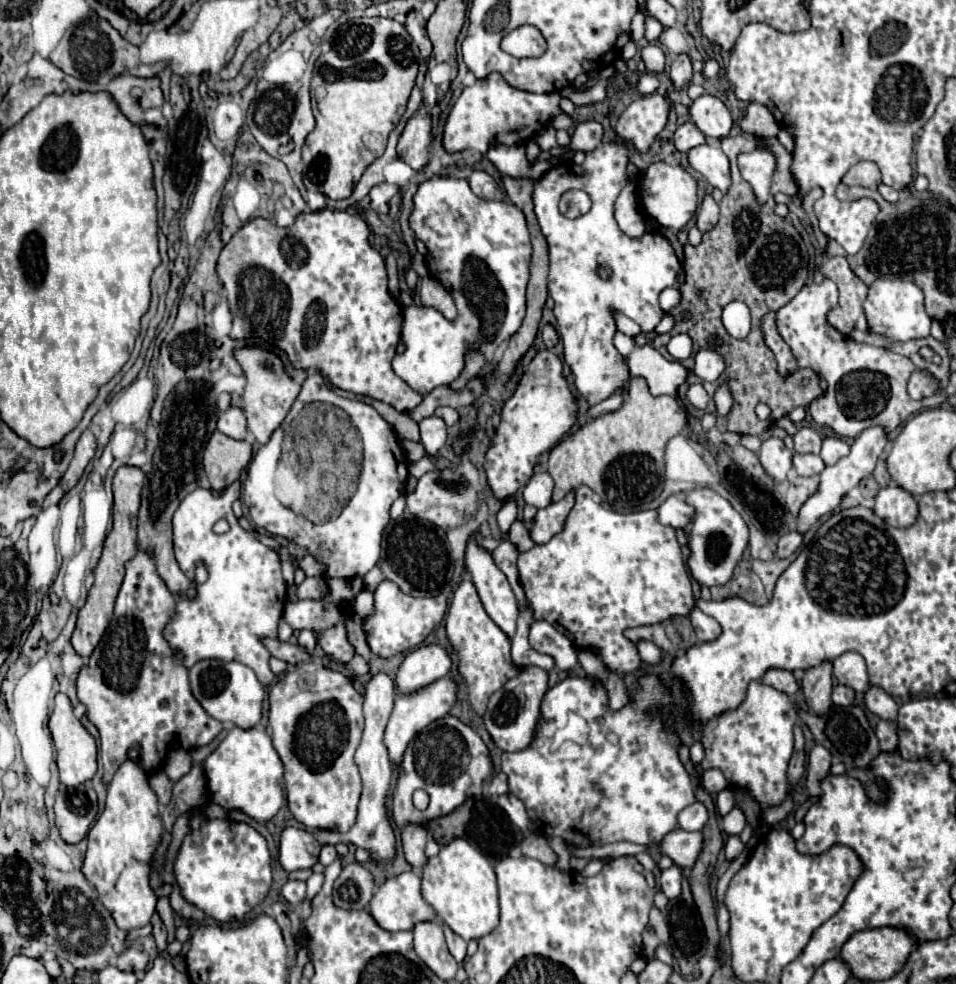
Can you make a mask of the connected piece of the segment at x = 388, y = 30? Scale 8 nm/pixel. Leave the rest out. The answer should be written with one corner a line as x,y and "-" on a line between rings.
364,16
348,20
336,30
334,40
314,64
312,112
316,118
316,128
308,134
302,148
302,160
306,164
304,186
310,192
324,192
332,200
342,200
352,194
362,172
386,150
388,134
394,130
406,110
416,74
418,62
410,48
410,36
400,22
382,16

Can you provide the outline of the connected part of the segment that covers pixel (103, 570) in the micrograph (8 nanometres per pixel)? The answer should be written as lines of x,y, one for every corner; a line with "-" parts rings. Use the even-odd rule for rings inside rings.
120,466
116,470
114,476
114,528
108,534
106,542
104,542
104,552
102,558
98,562
98,566
94,568
94,586
88,592
88,600
86,604
78,610
78,622
76,622
76,630
72,634
72,646
80,656
90,656
94,646
100,642
110,618
112,618
112,610
114,610
114,600
118,596
120,584
124,580
126,574
126,562
132,560
136,556
136,512
140,506
140,492
142,492
142,484
144,484
146,474
140,468
132,468
132,466

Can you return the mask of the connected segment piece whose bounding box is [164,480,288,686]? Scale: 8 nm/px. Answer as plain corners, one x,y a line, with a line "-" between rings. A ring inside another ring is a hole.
239,480
231,484
218,498
214,498
208,490
194,490
178,506
178,510
174,514
174,522
172,522
174,524
176,560
188,578
194,578
196,564
202,562
208,570
208,580
204,584
198,584
198,596
194,600
178,598
174,624
170,622
164,628
164,638
170,642
170,646
174,650
180,650
184,654
184,666
188,666
188,668
192,668
198,660
206,660
206,658
236,660
236,662
250,666
256,672
258,680
264,686
270,686
276,680
276,676
268,666
270,652
264,648
260,638
262,636
276,636
276,632
278,632
278,622
284,614
284,606
286,606
286,598
288,598
286,596
286,580
282,578
280,556
272,548
260,544
244,528
240,528
232,509
234,501
240,496
240,491
241,482
-
220,519
226,520
230,526
230,530
226,534
212,532
214,522

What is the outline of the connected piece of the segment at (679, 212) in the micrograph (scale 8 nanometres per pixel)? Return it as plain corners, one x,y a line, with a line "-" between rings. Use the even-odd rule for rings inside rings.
666,162
650,164
648,170
644,170
640,180
640,202
658,224
678,232
696,214
696,208
698,208
696,180
690,174
686,174
682,166
670,166

